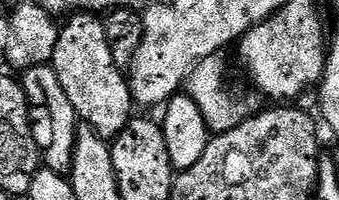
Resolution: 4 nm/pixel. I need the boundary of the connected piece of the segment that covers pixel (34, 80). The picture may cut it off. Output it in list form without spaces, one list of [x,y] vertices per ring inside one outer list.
[[[38,65],[22,70],[21,84],[27,96],[27,107],[31,111],[31,130],[41,154],[42,168],[70,174],[75,139],[79,135],[81,122],[73,103],[69,103],[69,95],[65,95],[65,87],[61,87],[61,79],[57,79],[50,65]]]

